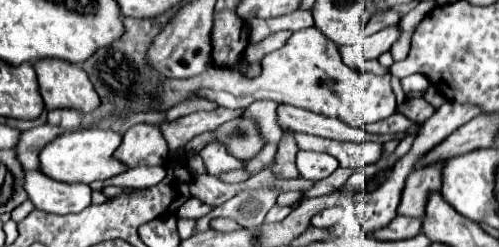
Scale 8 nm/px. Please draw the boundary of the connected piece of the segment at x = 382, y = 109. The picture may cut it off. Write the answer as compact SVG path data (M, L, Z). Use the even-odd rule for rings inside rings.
M315 27L295 31L281 49L265 55L263 73L255 79L243 77L227 67L207 67L201 77L165 81L161 87L161 109L171 109L189 93L199 93L227 109L245 109L257 99L271 99L275 103L289 103L319 115L341 119L351 127L363 127L395 113L391 73L373 75L347 67L335 43L323 37L323 33Z

